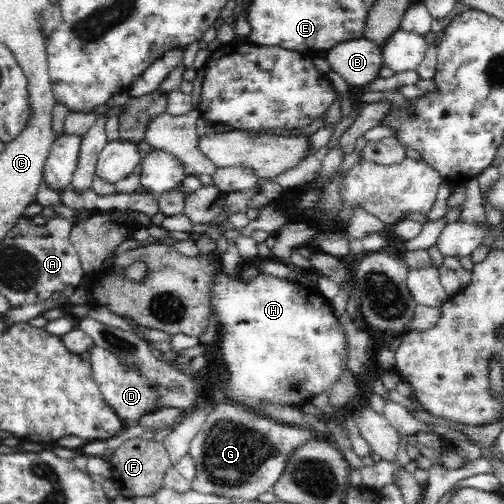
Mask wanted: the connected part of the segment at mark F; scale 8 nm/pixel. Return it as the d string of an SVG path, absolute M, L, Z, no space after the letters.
M140 436L126 440L118 446L109 463L115 487L120 490L120 494L131 499L136 496L150 496L157 492L163 484L166 470L173 465L160 438L144 440Z

